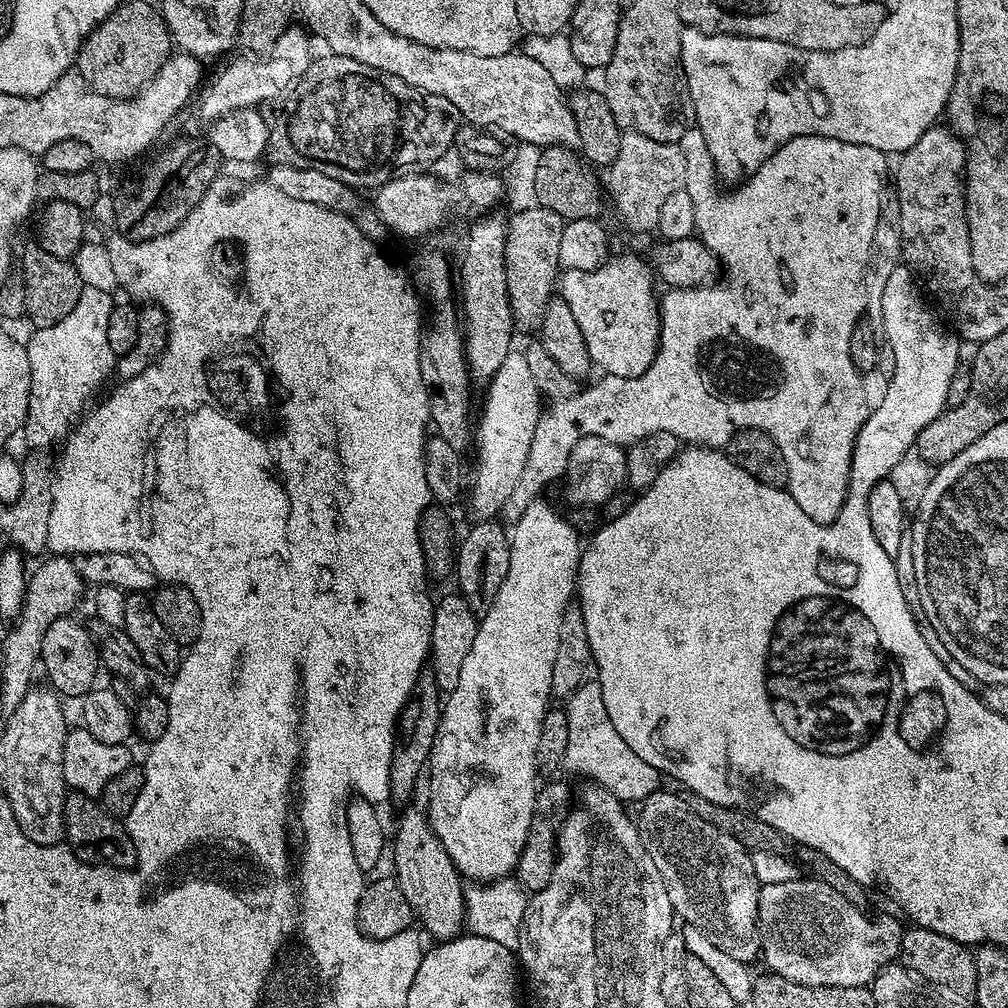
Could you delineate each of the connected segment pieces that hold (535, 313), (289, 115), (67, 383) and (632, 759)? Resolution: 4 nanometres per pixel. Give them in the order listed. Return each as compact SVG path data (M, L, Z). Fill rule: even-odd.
M539 206L524 208L506 223L506 290L510 294L512 322L524 332L539 333L546 306L558 288L558 277L562 269L558 262L558 249L561 244L565 220L554 210Z
M326 52L326 53L323 53L323 55L324 55L324 56L322 56L322 57L320 57L320 55L319 55L319 56L318 56L318 57L315 57L315 58L314 58L314 59L313 59L313 64L312 64L312 65L311 65L311 66L310 66L310 67L308 67L308 71L307 71L307 72L305 72L305 73L304 73L304 75L303 75L303 77L302 77L302 78L303 78L303 81L304 81L304 82L306 82L306 81L307 81L307 82L308 82L308 84L309 84L309 86L310 86L310 87L311 87L311 88L310 88L310 90L309 90L309 92L308 92L308 93L306 93L306 94L305 94L305 96L304 96L304 97L302 97L302 98L301 98L301 100L300 100L300 105L298 105L298 106L297 106L297 108L296 108L296 112L291 112L291 110L288 110L288 111L285 111L285 114L284 114L284 115L283 115L283 116L282 116L282 119L284 119L284 140L288 140L288 152L292 152L292 156L284 156L284 160L280 160L280 161L279 161L279 162L278 162L278 163L277 163L277 164L278 164L278 165L284 165L284 166L296 166L296 167L297 167L297 168L299 168L299 169L310 169L310 170L319 170L319 171L321 171L321 172L322 172L322 173L324 173L324 174L327 174L327 175L329 175L329 177L330 177L330 178L333 178L333 179L337 179L337 180L338 180L338 182L342 182L342 183L343 183L343 184L349 184L349 185L350 185L350 187L352 187L352 188L354 188L354 189L357 189L357 190L365 190L365 189L364 189L364 188L369 188L369 190L375 190L375 189L377 189L377 188L379 188L379 187L380 187L380 186L382 186L382 185L384 185L384 184L385 184L385 182L386 182L386 181L387 181L387 180L389 180L389 179L391 179L391 176L392 176L392 174L391 174L391 171L392 171L392 172L393 172L393 173L396 173L396 174L401 174L401 175L403 175L403 174L408 174L408 173L420 173L420 174L423 174L423 173L427 173L427 172L428 172L428 171L431 171L431 168L432 168L432 166L433 166L433 164L434 164L434 162L438 162L438 158L442 158L442 154L446 154L446 150L447 150L447 149L448 149L448 148L450 148L450 147L453 147L453 144L454 144L454 142L455 142L455 136L456 136L456 132L457 132L457 130L459 130L459 128L460 128L460 126L461 126L461 123L462 123L462 117L461 117L461 114L460 114L460 112L459 112L459 110L457 110L457 108L456 108L456 107L455 107L455 106L454 106L454 102L446 102L446 98L442 98L442 97L441 97L441 96L439 96L439 95L438 95L438 94L430 94L430 93L429 93L429 92L420 92L420 91L419 91L419 90L417 90L417 88L411 88L411 87L410 87L410 86L409 86L409 85L408 85L408 84L407 84L407 83L406 83L406 82L402 82L402 78L394 78L394 77L393 77L393 76L389 76L389 77L387 77L387 80L386 80L386 83L388 83L388 88L387 88L387 86L386 86L386 85L384 85L384 84L379 84L379 82L378 82L378 81L376 81L376 80L371 80L371 78L372 78L372 79L376 79L376 78L373 78L373 77L372 77L372 75L373 75L373 70L372 70L372 68L371 68L371 67L370 67L370 66L362 66L362 62L354 62L354 58L346 58L346 57L345 57L345 56L337 56L337 55L336 55L336 54L335 54L335 53L329 53L329 52ZM392 96L400 96L400 100L401 100L401 102L402 102L402 103L404 103L404 117L402 117L402 118L401 118L401 120L400 120L400 104L399 104L399 102L398 102L398 101L396 101L396 100L395 100L395 98L394 98L394 97L392 97ZM399 124L400 124L400 136L401 136L401 138L402 138L402 139L404 139L404 142L403 142L403 143L402 143L402 144L401 144L401 146L400 146L400 148L399 148L399 149L398 149L398 150L397 150L397 152L396 152L396 156L395 156L395 158L394 158L394 160L393 160L393 162L392 162L392 164L393 164L393 166L392 166L392 168L393 168L393 169L392 169L392 170L391 170L391 171L389 171L389 172L388 172L388 171L386 171L386 170L376 170L376 171L374 171L374 170L372 170L372 171L370 171L370 172L360 172L360 171L362 171L362 170L363 170L363 168L368 168L368 167L370 167L370 166L371 166L371 164L372 164L372 163L374 163L374 162L375 162L375 160L376 160L376 159L380 159L380 160L388 160L388 159L390 159L390 158L391 158L391 156L392 156L392 151L394 151L394 150L395 150L395 148L396 148L396 127L398 127L398 126L399 126Z
M98 289L85 291L78 298L78 306L54 326L35 329L26 340L30 370L32 371L32 396L46 390L46 402L56 402L56 428L66 438L80 422L92 391L109 375L113 375L117 357L108 341L108 321L114 307L109 293Z
M598 682L583 684L578 691L573 692L566 700L568 725L570 726L570 742L566 742L566 754L563 767L585 776L585 781L595 782L601 788L610 790L621 802L636 800L643 802L650 794L660 787L662 773L650 762L642 762L630 746L614 730L614 722L606 714L606 702L602 702L602 686Z

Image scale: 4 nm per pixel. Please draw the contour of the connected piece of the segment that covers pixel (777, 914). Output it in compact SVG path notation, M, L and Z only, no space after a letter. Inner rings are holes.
M815 878L763 885L760 890L760 926L762 961L768 967L765 969L771 975L815 988L862 988L871 985L876 975L899 957L906 928L892 916L876 916L871 920L864 910L838 890L826 886L826 882Z

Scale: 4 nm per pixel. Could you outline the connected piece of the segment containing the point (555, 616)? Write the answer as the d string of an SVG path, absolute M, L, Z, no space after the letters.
M537 498L533 504L526 506L526 514L522 514L522 518L518 518L518 522L511 529L508 545L510 546L510 570L506 570L506 578L502 578L498 598L494 598L490 610L479 617L478 627L474 634L474 646L470 646L470 654L466 654L466 662L462 662L462 674L458 678L458 686L454 691L447 693L446 699L443 701L440 725L436 731L434 746L426 769L426 784L428 780L426 811L432 832L438 838L438 842L442 842L446 854L454 862L461 877L468 879L469 876L472 882L500 882L511 877L515 873L516 863L520 860L520 855L530 834L538 791L538 783L536 784L538 734L542 734L542 722L550 707L554 654L558 654L558 626L562 626L562 614L566 610L566 606L573 603L574 593L577 591L576 572L580 569L582 537L576 531L571 519L564 517L563 520L544 501L544 498Z

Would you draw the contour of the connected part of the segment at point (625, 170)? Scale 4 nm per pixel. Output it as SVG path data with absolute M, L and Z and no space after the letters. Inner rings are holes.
M621 131L618 158L614 158L614 162L608 165L606 175L608 192L625 226L636 232L655 233L666 197L682 187L685 174L686 158L682 158L679 144L658 142L641 132Z

